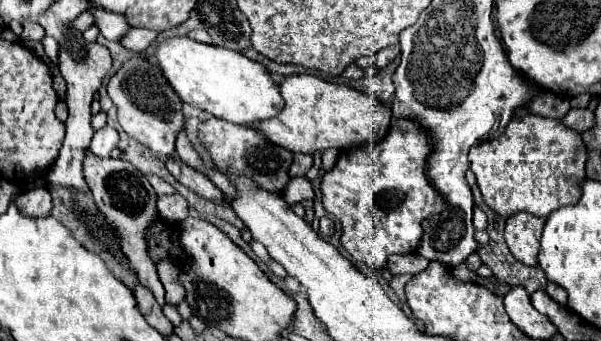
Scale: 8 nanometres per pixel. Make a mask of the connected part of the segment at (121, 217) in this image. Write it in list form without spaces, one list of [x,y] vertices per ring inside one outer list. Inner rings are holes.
[[[91,152],[85,158],[85,180],[93,192],[95,204],[97,208],[103,212],[105,220],[109,222],[115,238],[119,240],[119,246],[125,254],[125,258],[129,260],[129,264],[133,266],[139,282],[143,286],[147,286],[155,300],[163,306],[165,304],[165,290],[163,284],[157,276],[155,264],[149,258],[149,242],[147,242],[147,234],[149,234],[149,226],[159,218],[157,212],[157,194],[153,190],[153,186],[149,184],[149,180],[129,162],[119,162],[119,160],[111,160],[111,158],[97,158]]]

